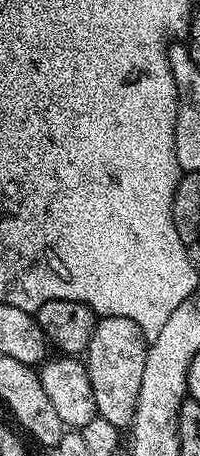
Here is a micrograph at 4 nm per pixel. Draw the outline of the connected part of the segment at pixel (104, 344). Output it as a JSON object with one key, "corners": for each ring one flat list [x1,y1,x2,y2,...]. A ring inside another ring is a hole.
{"corners":[[99,317,87,344,85,364,89,383,93,387,95,412,120,431,130,430,137,411,137,395,141,391,141,374,149,339,133,319,124,317]]}

